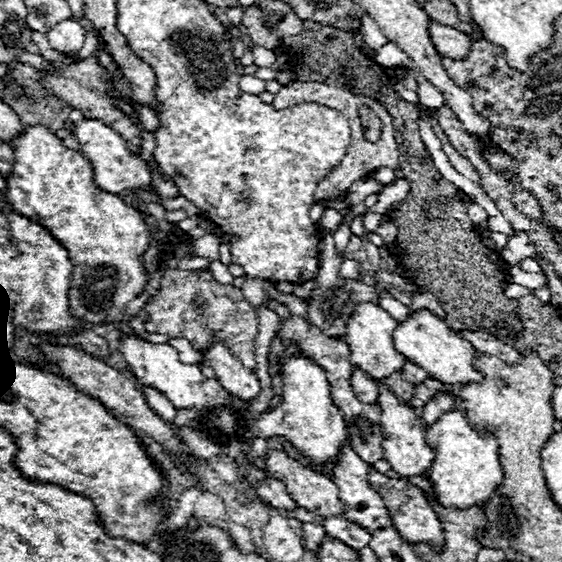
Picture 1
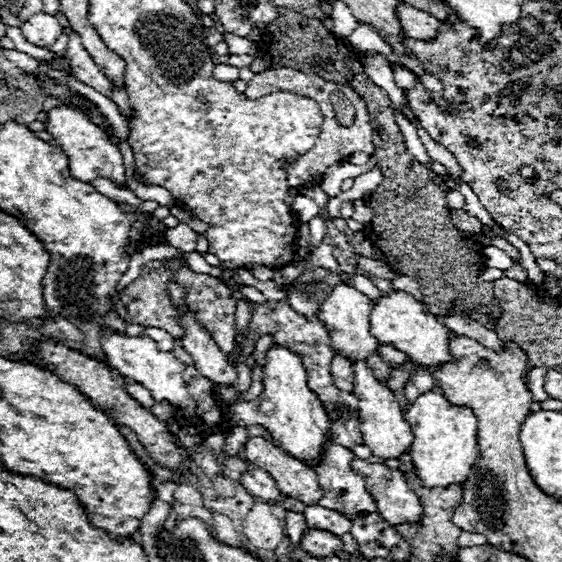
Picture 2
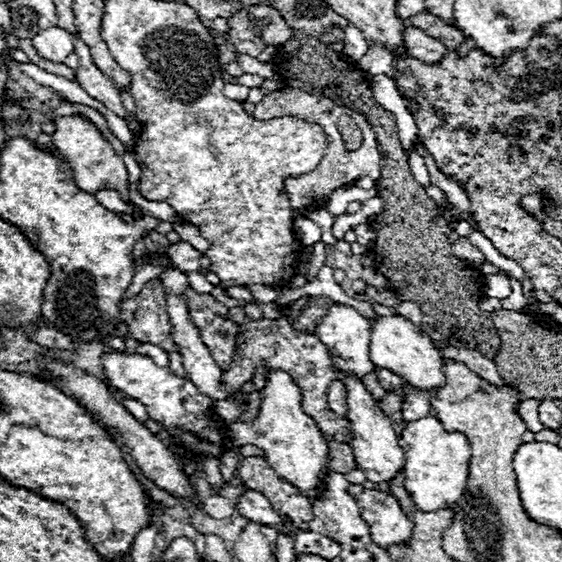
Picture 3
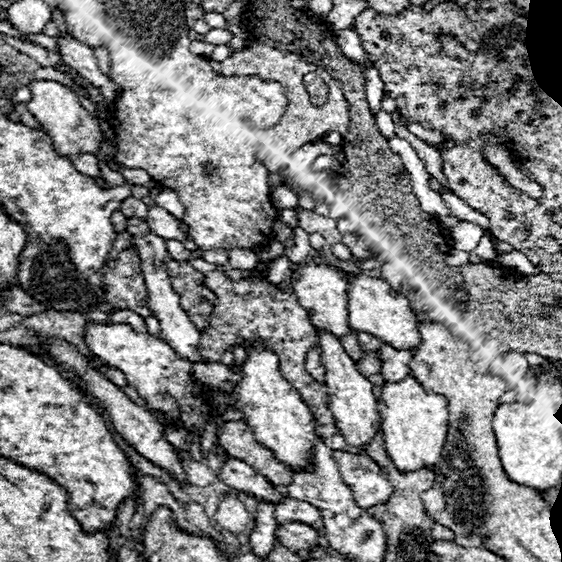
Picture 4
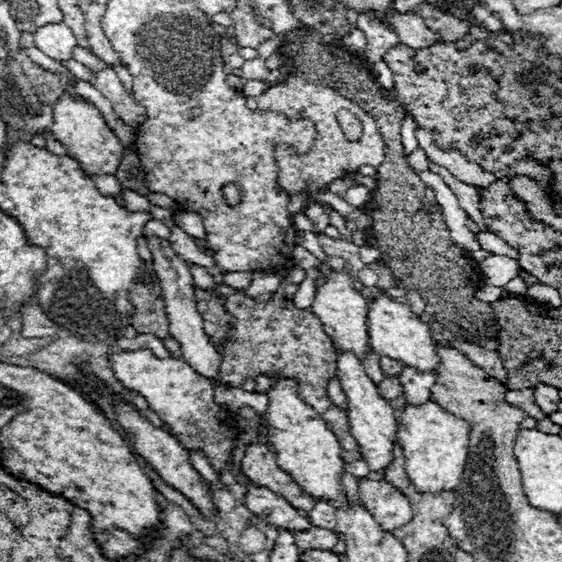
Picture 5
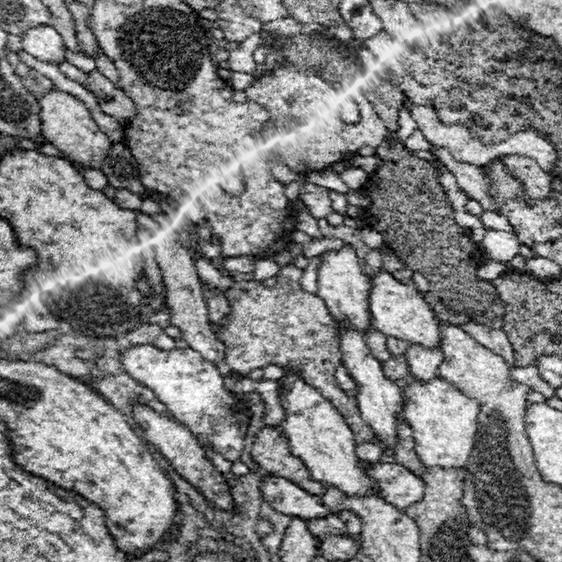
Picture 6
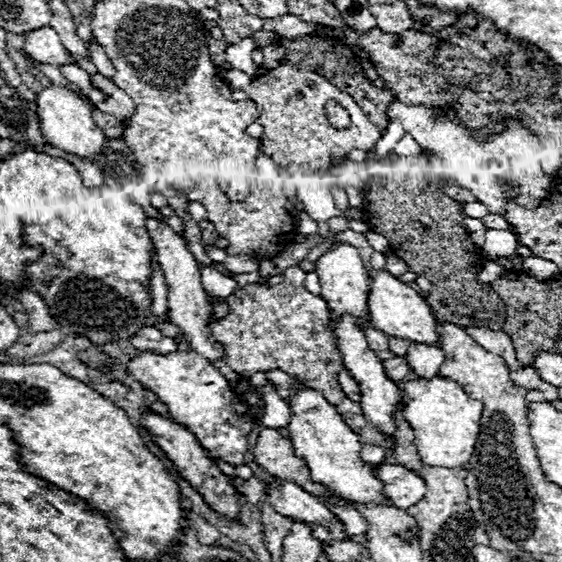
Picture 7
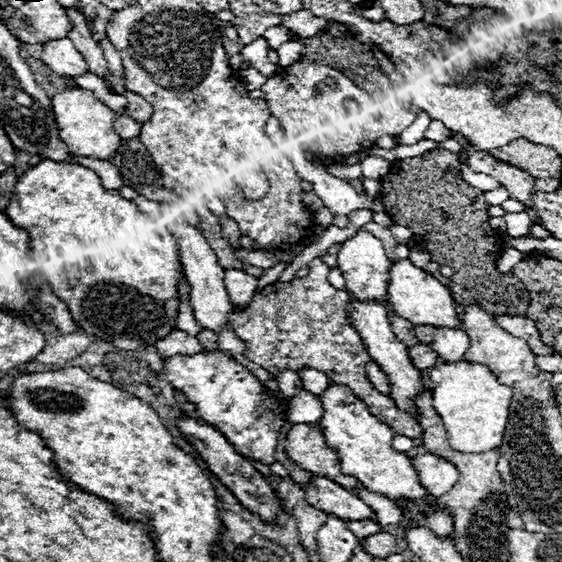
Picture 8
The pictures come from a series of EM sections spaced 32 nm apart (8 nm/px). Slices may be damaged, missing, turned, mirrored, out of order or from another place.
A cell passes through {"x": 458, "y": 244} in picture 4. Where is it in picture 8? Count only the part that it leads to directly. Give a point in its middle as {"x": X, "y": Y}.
{"x": 517, "y": 224}

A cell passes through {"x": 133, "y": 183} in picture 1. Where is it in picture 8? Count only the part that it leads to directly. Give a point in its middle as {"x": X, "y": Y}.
{"x": 88, "y": 126}

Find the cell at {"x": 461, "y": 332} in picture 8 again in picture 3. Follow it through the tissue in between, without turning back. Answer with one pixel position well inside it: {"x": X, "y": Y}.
{"x": 416, "y": 403}

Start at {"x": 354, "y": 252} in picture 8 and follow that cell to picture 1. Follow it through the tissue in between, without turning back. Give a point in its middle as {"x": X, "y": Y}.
{"x": 369, "y": 334}

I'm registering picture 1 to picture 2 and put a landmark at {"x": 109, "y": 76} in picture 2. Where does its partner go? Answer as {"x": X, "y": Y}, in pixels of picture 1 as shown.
{"x": 136, "y": 86}

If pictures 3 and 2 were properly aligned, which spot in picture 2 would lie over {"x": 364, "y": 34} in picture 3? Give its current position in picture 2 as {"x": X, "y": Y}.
{"x": 353, "y": 9}

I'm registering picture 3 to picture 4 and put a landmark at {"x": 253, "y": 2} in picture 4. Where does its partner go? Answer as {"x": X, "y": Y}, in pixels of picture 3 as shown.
{"x": 288, "y": 46}

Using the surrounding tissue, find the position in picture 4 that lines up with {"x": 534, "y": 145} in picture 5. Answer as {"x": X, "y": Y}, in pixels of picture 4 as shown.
{"x": 500, "y": 109}

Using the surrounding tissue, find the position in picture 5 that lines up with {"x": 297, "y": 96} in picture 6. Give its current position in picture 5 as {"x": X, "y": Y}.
{"x": 309, "y": 106}

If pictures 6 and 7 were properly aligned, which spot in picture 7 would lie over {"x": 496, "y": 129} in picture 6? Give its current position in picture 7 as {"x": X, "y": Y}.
{"x": 486, "y": 133}

